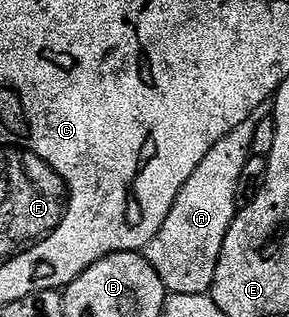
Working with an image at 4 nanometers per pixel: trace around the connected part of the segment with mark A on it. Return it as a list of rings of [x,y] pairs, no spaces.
[[[247,124],[236,128],[215,144],[212,152],[204,156],[196,172],[187,180],[185,188],[179,192],[160,232],[150,243],[150,263],[170,294],[209,295],[213,291],[224,240],[239,205],[238,188],[245,164],[251,156],[253,132],[253,125]]]

